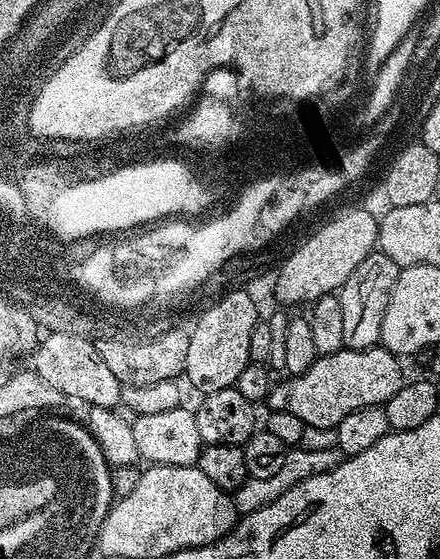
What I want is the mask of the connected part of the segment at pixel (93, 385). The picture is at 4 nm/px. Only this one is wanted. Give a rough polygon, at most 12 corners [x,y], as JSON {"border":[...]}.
{"border":[[43,335],[32,370],[59,396],[119,407],[123,384],[89,335]]}

